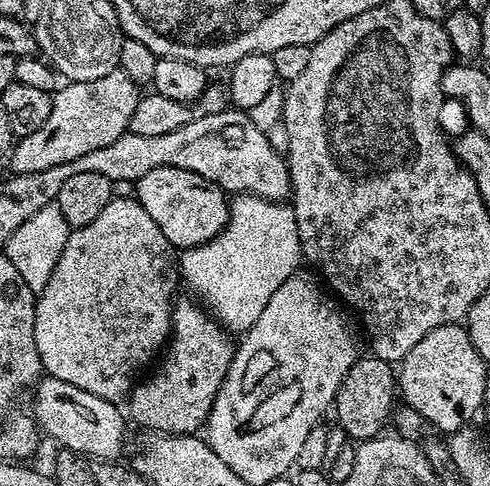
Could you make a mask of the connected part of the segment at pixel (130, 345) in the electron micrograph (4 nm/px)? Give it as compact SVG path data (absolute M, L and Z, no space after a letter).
M113 197L112 202L106 204L106 208L102 208L101 214L96 219L90 220L90 224L77 226L69 233L66 248L62 248L62 256L58 256L58 264L54 264L54 272L50 272L50 280L46 280L46 288L38 292L34 316L34 344L38 344L38 356L43 373L50 378L66 380L66 384L74 384L74 388L82 388L82 392L94 392L94 396L105 398L107 402L119 403L127 399L132 393L132 387L141 377L140 369L148 365L151 367L154 359L165 349L169 341L174 305L172 293L176 290L176 282L178 286L178 274L174 269L174 250L169 246L166 236L162 236L158 224L150 220L146 208L142 208L142 204L136 201L135 197Z

